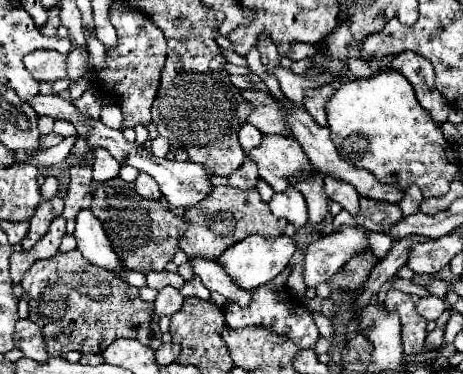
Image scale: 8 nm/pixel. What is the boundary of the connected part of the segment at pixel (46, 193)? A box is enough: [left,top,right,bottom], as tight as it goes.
[40,177,59,200]

